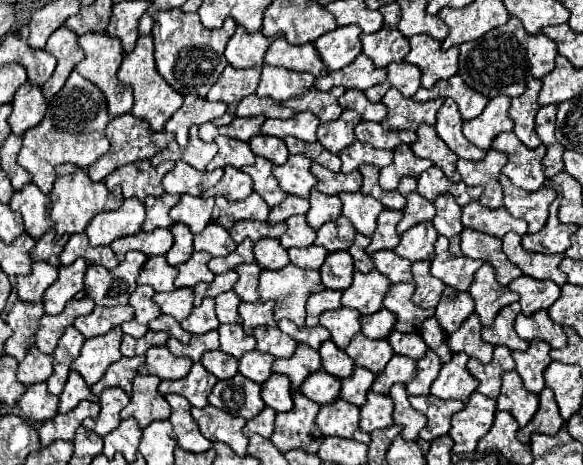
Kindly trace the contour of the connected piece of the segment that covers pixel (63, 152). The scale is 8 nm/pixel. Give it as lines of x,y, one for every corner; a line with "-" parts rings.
72,71
64,87
60,89
60,95
54,97
52,107
48,105
44,119
24,133
24,145
18,155
18,163
28,169
32,181
40,187
42,193
50,193
56,179
56,165
74,163
82,169
88,169
98,157
102,157
110,149
110,143
104,135
108,121
110,115
104,93
94,83
84,79
78,71

